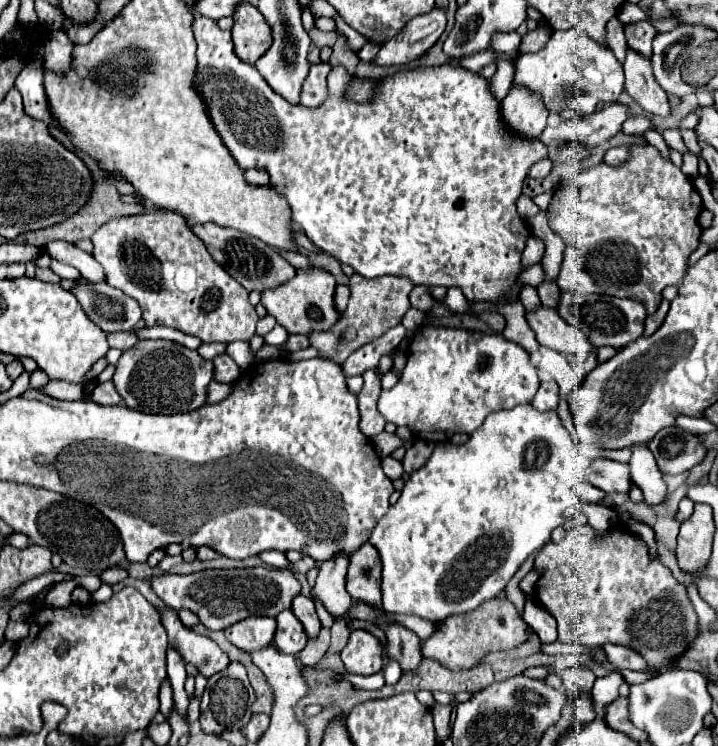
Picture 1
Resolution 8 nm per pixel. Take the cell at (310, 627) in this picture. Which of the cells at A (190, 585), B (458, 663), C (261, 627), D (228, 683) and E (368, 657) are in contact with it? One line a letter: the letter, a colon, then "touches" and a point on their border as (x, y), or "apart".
A: touches (292, 600)
B: apart
C: apart
D: apart
E: apart

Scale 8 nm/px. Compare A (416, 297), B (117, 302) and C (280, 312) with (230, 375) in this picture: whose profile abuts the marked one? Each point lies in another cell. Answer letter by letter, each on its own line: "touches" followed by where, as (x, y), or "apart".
A: apart
B: apart
C: apart

